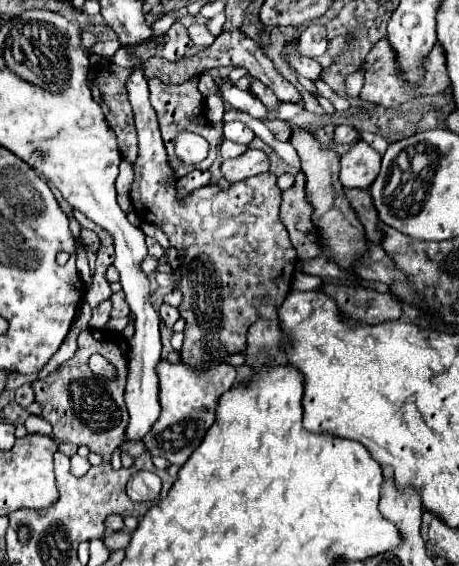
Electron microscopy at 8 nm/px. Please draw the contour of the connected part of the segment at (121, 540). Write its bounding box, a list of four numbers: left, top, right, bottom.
[102,530,130,550]

